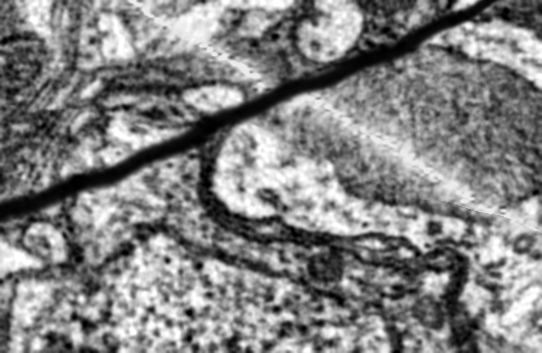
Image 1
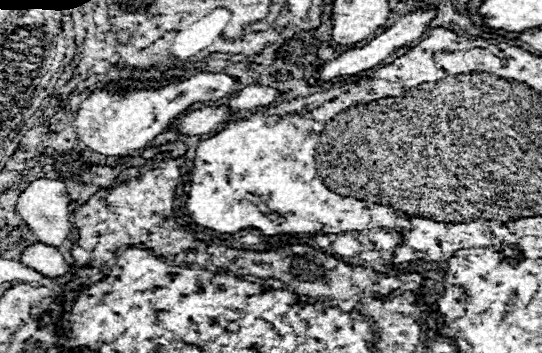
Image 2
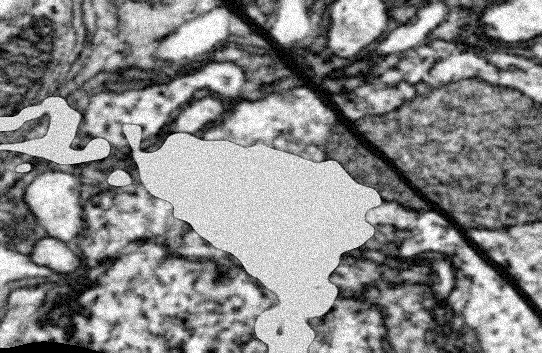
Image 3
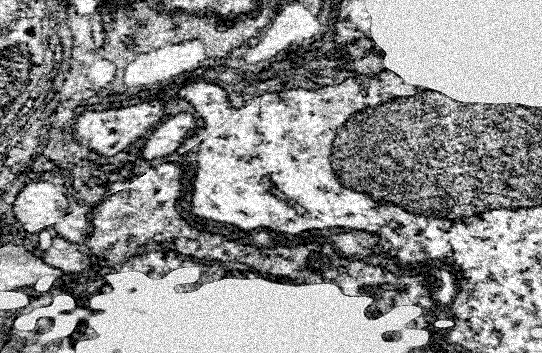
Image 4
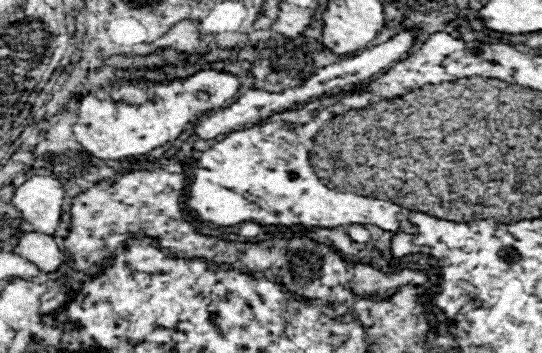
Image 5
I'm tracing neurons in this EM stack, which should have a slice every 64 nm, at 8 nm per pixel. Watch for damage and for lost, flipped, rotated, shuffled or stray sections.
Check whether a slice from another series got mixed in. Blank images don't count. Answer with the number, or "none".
none

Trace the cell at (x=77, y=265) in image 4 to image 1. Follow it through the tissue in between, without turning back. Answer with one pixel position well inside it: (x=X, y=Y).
(x=50, y=243)

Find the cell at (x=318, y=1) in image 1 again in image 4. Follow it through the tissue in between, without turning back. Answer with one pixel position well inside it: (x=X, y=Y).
(x=360, y=20)

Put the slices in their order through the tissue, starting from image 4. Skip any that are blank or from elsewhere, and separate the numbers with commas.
4, 3, 2, 5, 1

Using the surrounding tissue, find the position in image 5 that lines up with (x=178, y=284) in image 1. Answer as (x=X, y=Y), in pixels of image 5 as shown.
(x=159, y=287)

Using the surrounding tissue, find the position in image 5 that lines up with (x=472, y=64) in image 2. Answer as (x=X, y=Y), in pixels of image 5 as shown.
(x=480, y=67)

